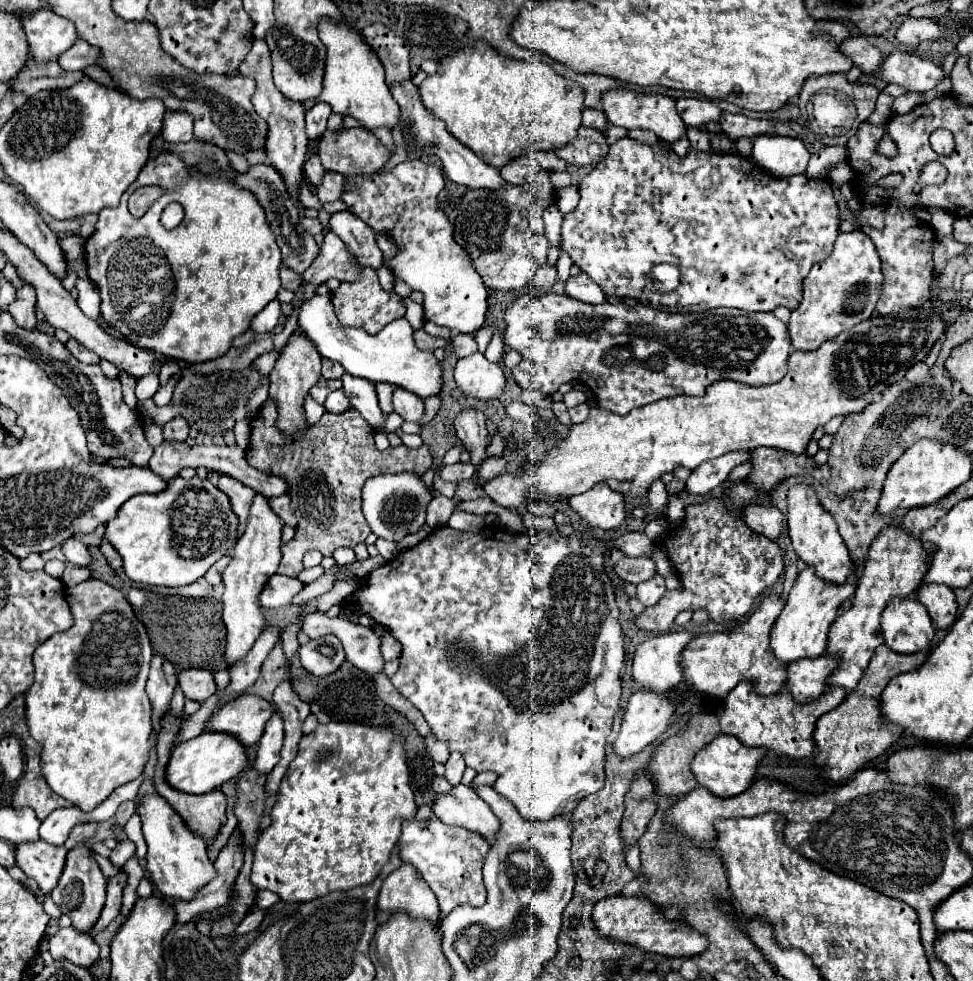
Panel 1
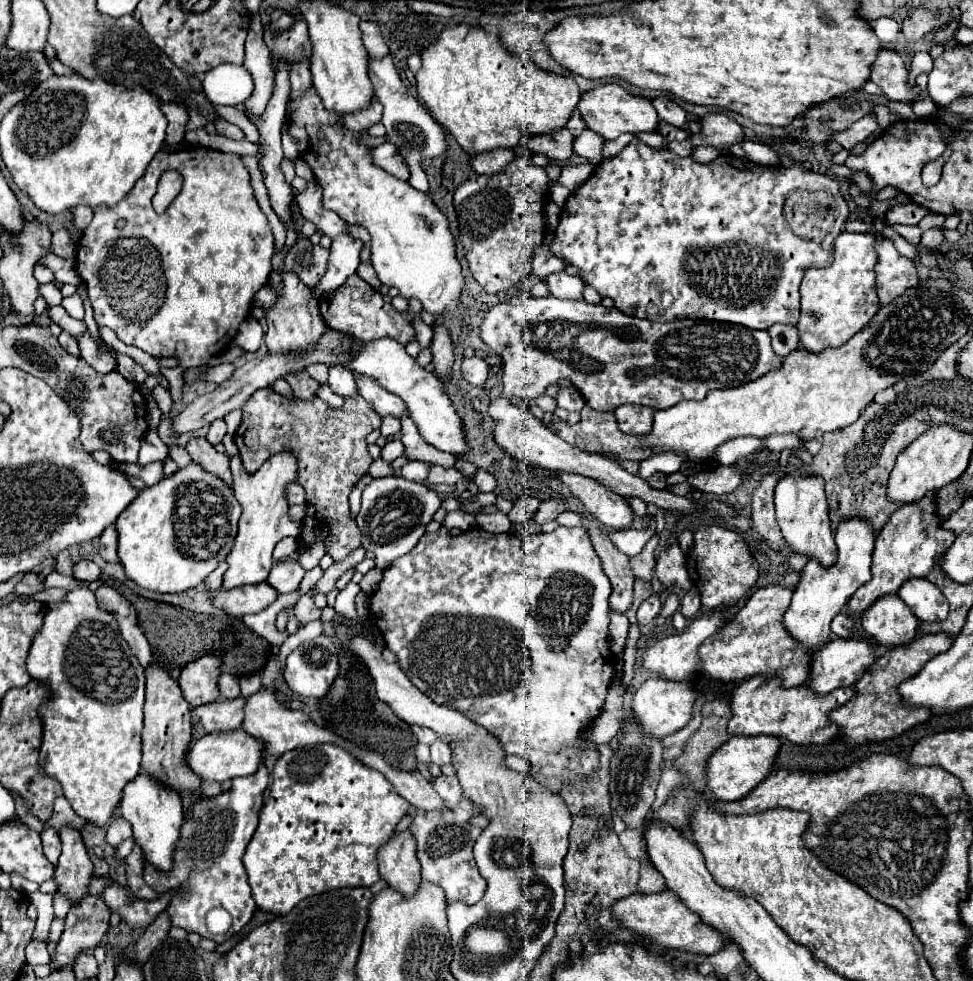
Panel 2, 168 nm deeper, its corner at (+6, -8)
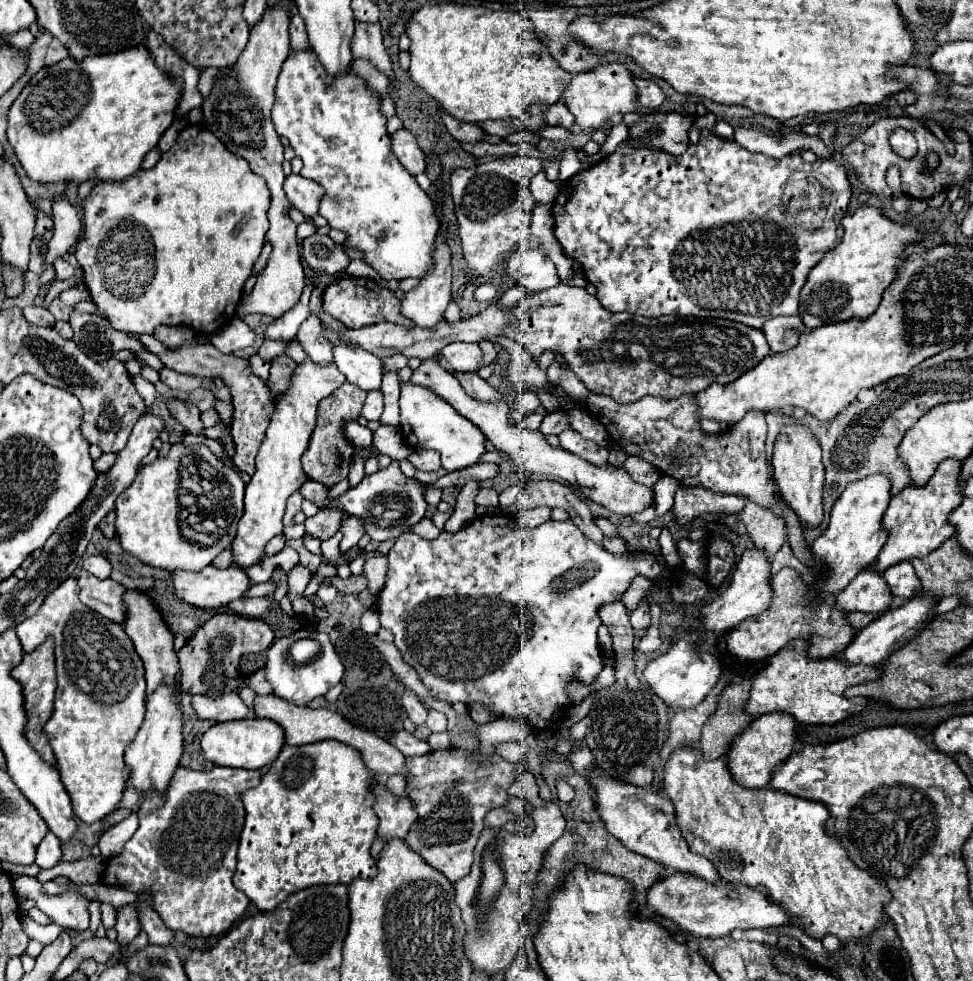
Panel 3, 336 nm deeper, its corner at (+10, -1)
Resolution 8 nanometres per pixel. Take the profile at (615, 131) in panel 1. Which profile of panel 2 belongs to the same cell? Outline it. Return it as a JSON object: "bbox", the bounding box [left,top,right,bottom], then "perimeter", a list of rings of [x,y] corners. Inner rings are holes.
{"bbox":[574,128,604,166],"perimeter":[[[588,128],[580,136],[576,136],[576,140],[574,140],[574,152],[578,156],[584,156],[594,166],[604,158],[602,156],[602,148],[604,148],[604,138],[594,134]]]}

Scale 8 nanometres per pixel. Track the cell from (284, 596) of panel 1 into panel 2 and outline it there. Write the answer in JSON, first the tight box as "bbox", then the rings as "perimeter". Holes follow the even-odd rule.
{"bbox":[214,582,278,616],"perimeter":[[[260,582],[254,586],[242,586],[236,590],[218,590],[214,592],[214,606],[226,610],[234,616],[256,614],[270,606],[278,598],[278,592],[268,586],[268,582]]]}

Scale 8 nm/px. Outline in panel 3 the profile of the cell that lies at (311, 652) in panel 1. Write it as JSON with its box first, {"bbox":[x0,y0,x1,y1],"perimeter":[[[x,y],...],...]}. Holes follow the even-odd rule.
{"bbox":[264,629,344,707],"perimeter":[[[300,629],[300,631],[292,633],[292,635],[288,635],[288,637],[276,639],[270,645],[268,653],[266,653],[266,667],[264,669],[266,669],[266,681],[270,683],[274,695],[280,697],[280,699],[286,699],[290,703],[296,703],[300,707],[308,705],[314,697],[326,695],[328,689],[332,689],[342,679],[342,675],[344,675],[344,665],[342,665],[340,657],[336,655],[334,645],[330,643],[328,635],[326,633],[320,633],[320,631],[308,631],[308,629]],[[302,637],[316,639],[320,643],[320,655],[312,663],[308,663],[308,665],[294,665],[294,663],[290,663],[286,659],[288,657],[288,649],[290,649],[290,645],[296,639],[302,639]]]}

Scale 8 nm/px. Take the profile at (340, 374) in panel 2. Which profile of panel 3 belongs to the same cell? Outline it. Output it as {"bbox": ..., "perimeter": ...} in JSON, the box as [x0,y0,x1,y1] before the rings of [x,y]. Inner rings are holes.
{"bbox":[298,315,332,363],"perimeter":[[[310,315],[298,329],[298,341],[304,347],[304,351],[318,363],[330,363],[332,361],[332,351],[330,343],[326,337],[322,337],[322,327],[320,319]]]}

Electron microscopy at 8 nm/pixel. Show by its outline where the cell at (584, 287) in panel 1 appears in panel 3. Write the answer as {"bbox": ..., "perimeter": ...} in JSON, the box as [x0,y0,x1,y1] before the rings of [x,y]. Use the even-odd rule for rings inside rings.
{"bbox":[506,245,560,291],"perimeter":[[[540,245],[512,253],[506,261],[506,275],[528,291],[542,291],[560,283],[552,259]]]}

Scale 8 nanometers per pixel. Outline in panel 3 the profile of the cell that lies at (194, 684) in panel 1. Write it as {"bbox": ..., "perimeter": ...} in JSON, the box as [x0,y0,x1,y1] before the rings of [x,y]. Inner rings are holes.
{"bbox":[178,613,274,697],"perimeter":[[[218,613],[206,621],[196,635],[178,651],[180,681],[184,691],[194,695],[218,697],[224,693],[236,693],[240,689],[240,657],[252,651],[266,651],[274,641],[272,629],[262,619],[248,619],[236,613]]]}

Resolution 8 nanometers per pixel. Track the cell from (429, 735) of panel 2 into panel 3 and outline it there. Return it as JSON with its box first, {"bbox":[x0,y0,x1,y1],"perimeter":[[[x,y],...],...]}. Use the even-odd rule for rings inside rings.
{"bbox":[402,689,428,725],"perimeter":[[[410,689],[404,691],[404,695],[402,695],[402,705],[404,705],[408,717],[410,717],[416,725],[422,725],[422,723],[426,721],[428,709],[422,705],[422,701],[418,699],[418,695],[416,695],[414,691],[410,691]]]}

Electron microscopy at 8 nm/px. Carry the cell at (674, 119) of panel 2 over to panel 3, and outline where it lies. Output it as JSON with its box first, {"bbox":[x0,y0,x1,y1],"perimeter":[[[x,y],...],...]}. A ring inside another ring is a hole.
{"bbox":[634,79,666,109],"perimeter":[[[634,79],[636,85],[636,95],[638,95],[638,105],[646,109],[660,109],[660,105],[666,101],[666,95],[656,83],[646,83],[646,79]]]}

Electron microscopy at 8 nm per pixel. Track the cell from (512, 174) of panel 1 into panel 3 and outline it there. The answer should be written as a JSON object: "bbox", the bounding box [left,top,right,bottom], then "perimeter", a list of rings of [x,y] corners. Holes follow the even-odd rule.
{"bbox":[440,109,484,143],"perimeter":[[[440,109],[440,115],[442,115],[442,121],[444,121],[448,133],[450,133],[456,141],[460,141],[460,143],[478,143],[478,141],[482,141],[484,131],[482,131],[478,125],[456,121],[456,119],[452,119],[450,115],[446,115],[446,111],[442,111],[442,109]]]}

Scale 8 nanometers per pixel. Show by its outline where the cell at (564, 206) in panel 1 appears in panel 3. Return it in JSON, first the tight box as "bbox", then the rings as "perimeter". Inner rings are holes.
{"bbox":[560,145,582,181],"perimeter":[[[566,145],[562,155],[560,155],[560,181],[570,179],[572,175],[576,175],[582,169],[582,163],[578,159],[578,151],[572,145]]]}

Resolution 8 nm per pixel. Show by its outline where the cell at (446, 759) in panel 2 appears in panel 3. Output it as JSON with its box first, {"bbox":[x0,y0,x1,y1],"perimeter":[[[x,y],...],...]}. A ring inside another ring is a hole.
{"bbox":[426,710,447,732],"perimeter":[[[430,710],[426,719],[426,725],[431,732],[443,732],[447,729],[447,719],[443,713],[436,710]]]}

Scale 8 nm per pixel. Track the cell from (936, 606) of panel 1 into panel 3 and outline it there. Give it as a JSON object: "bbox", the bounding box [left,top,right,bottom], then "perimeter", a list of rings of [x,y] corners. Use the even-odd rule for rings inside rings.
{"bbox":[882,561,922,599],"perimeter":[[[908,561],[898,563],[898,567],[890,567],[890,571],[884,571],[882,577],[886,579],[890,591],[894,597],[900,599],[912,599],[918,593],[922,593],[920,579],[914,573],[914,567]]]}

